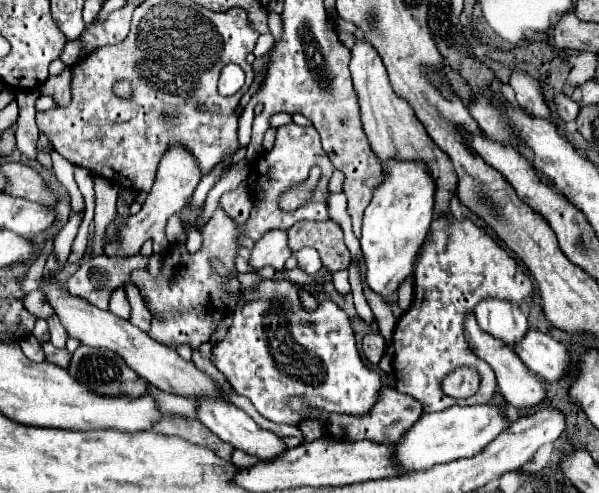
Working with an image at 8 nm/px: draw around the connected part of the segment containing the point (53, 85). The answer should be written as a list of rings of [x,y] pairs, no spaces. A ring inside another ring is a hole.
[[[66,65],[66,69],[60,75],[48,77],[48,81],[40,87],[40,93],[52,95],[56,99],[56,103],[60,107],[64,107],[70,103],[70,97],[72,97],[70,83],[72,83],[72,65]]]

